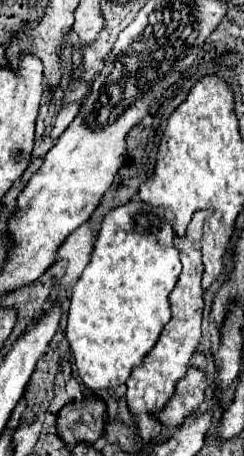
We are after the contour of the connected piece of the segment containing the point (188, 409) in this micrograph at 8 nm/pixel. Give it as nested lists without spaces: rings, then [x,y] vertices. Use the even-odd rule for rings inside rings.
[[[189,367],[187,375],[177,383],[177,391],[173,399],[165,405],[161,413],[155,417],[165,423],[165,427],[179,427],[185,417],[195,413],[199,405],[205,401],[205,389],[209,387],[207,383],[207,373],[197,367]]]

